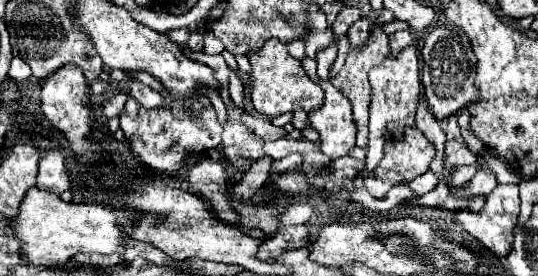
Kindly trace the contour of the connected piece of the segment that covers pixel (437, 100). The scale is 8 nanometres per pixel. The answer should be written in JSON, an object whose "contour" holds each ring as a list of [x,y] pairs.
{"contour":[[[435,27],[423,47],[423,91],[429,103],[431,113],[435,119],[447,119],[451,113],[457,113],[459,109],[467,107],[469,103],[477,101],[479,93],[475,87],[475,75],[477,75],[477,57],[473,57],[473,47],[469,37],[463,33],[463,29],[457,27]]]}

